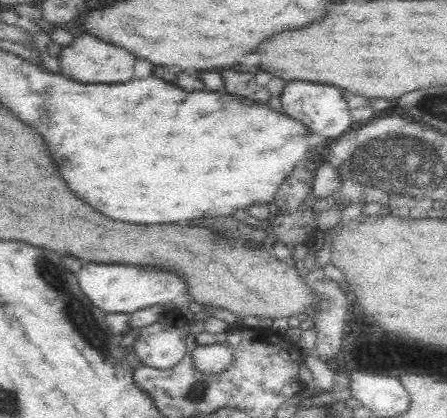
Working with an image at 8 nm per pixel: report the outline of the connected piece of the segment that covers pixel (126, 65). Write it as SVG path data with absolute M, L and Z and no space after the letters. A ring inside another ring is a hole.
M84 34L84 36L74 38L70 42L70 46L60 50L58 62L60 62L62 74L76 80L76 82L84 82L84 84L122 84L122 82L134 78L134 66L138 62L138 56L134 56L126 48L114 46L114 44L102 42L96 36Z

